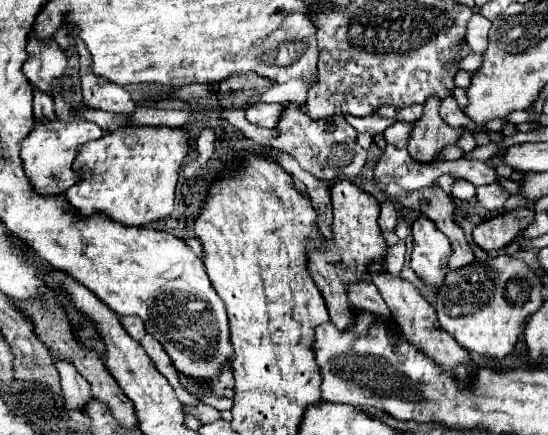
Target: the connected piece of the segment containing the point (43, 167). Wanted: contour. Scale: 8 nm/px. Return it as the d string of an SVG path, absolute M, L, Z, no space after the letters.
M58 118L54 122L36 122L28 138L24 138L20 152L24 162L24 172L32 182L32 188L42 196L56 196L68 190L68 186L76 184L78 178L78 174L72 170L72 162L78 156L80 146L90 140L98 140L102 136L104 136L102 128L98 128L92 122L80 122L80 118L74 118L68 124L60 122Z

